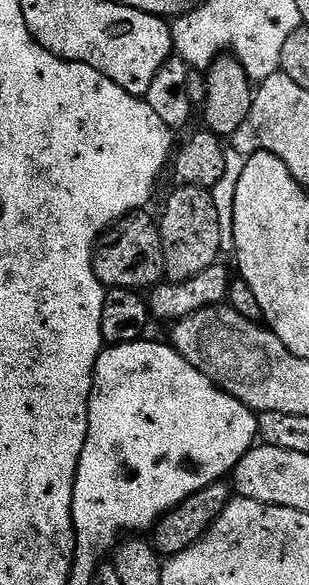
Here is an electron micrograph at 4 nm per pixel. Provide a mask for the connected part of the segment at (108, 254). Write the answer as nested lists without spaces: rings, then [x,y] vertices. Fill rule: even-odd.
[[[147,210],[130,212],[99,237],[99,242],[95,246],[93,270],[103,283],[104,289],[150,290],[156,284],[164,283],[167,274],[165,250],[161,246],[161,234],[156,217],[151,217],[149,213]]]

